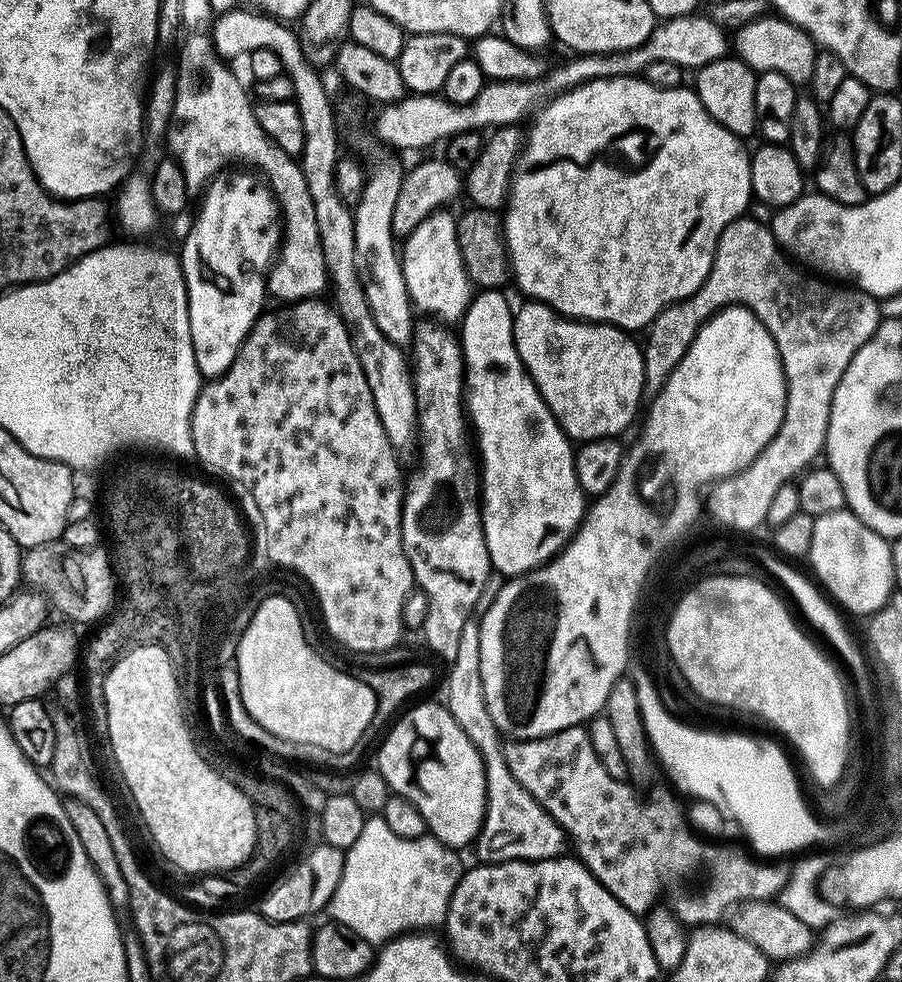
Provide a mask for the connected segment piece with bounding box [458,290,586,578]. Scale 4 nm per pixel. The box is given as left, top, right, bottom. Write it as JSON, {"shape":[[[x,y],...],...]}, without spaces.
{"shape":[[[480,290],[473,295],[472,299],[468,301],[468,309],[464,311],[463,320],[459,321],[458,329],[460,328],[460,332],[458,331],[458,339],[460,342],[460,349],[464,352],[464,406],[466,409],[466,415],[470,421],[471,431],[474,433],[475,443],[478,445],[478,464],[482,469],[482,515],[484,517],[484,537],[486,538],[486,546],[488,547],[488,557],[492,559],[492,567],[495,569],[497,573],[501,572],[504,575],[504,578],[515,578],[523,576],[525,573],[531,571],[534,568],[539,567],[541,564],[546,564],[551,560],[551,558],[556,557],[560,554],[561,551],[568,545],[568,541],[572,539],[575,533],[579,530],[580,524],[584,520],[585,511],[586,511],[586,493],[583,492],[580,488],[580,483],[578,482],[578,474],[576,473],[576,457],[574,455],[574,444],[573,441],[569,440],[567,436],[565,436],[564,431],[560,429],[558,426],[558,422],[554,418],[554,414],[550,409],[546,406],[546,402],[540,396],[540,392],[536,388],[536,384],[530,378],[530,374],[524,368],[524,363],[522,362],[522,358],[518,354],[518,350],[516,349],[516,344],[514,343],[514,322],[512,321],[514,315],[513,305],[508,305],[508,300],[503,296],[503,291],[500,290]]]}

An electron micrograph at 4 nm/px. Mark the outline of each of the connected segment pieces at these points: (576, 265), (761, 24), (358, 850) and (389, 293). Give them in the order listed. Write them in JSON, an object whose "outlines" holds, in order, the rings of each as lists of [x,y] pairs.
{"outlines":[[[[636,76],[624,77],[602,77],[600,80],[586,81],[577,88],[570,89],[560,96],[556,96],[547,101],[531,117],[532,129],[526,132],[526,139],[522,144],[522,151],[519,160],[516,161],[516,171],[512,173],[512,185],[508,188],[508,198],[506,207],[502,212],[504,245],[507,248],[508,263],[510,265],[510,276],[522,291],[525,297],[531,298],[533,301],[546,304],[559,312],[561,316],[575,318],[585,322],[599,322],[601,324],[614,324],[618,328],[625,330],[633,330],[632,328],[647,329],[652,321],[656,319],[657,314],[669,304],[675,304],[677,300],[686,300],[689,296],[693,296],[698,289],[704,285],[704,280],[710,274],[712,269],[712,259],[716,256],[716,244],[720,240],[722,230],[726,230],[726,226],[730,226],[730,222],[741,219],[745,215],[744,212],[748,208],[748,200],[753,199],[752,194],[752,161],[750,159],[749,149],[744,149],[741,137],[734,135],[730,130],[723,128],[712,115],[702,106],[702,102],[696,97],[695,91],[691,87],[679,86],[676,88],[660,88],[658,85],[651,84],[645,78],[637,78]]],[[[765,14],[748,25],[735,29],[735,55],[757,73],[777,72],[797,86],[807,85],[812,79],[817,49],[812,40],[798,26],[776,14]]],[[[372,814],[362,826],[354,846],[344,852],[344,869],[338,882],[338,890],[330,898],[326,909],[327,915],[335,923],[354,930],[363,940],[373,946],[383,946],[395,936],[409,932],[435,929],[435,924],[443,925],[448,919],[450,898],[458,886],[462,875],[460,868],[461,853],[454,848],[447,848],[442,841],[431,834],[414,838],[398,838],[390,826],[386,826],[383,815]]],[[[382,158],[367,173],[363,194],[354,206],[354,256],[356,273],[366,294],[374,322],[386,338],[398,345],[411,343],[416,318],[406,290],[404,267],[399,249],[394,248],[392,231],[394,205],[401,192],[404,168],[394,158]]]]}

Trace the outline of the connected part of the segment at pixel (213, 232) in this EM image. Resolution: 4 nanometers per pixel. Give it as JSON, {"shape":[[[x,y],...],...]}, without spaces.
{"shape":[[[225,170],[219,176],[212,177],[199,197],[200,209],[184,236],[184,245],[178,248],[180,269],[184,271],[184,281],[188,291],[188,313],[190,314],[190,334],[194,346],[194,358],[198,362],[201,377],[215,378],[220,376],[234,362],[248,331],[256,325],[266,305],[265,276],[230,276],[230,254],[226,258],[224,246],[232,246],[232,238],[238,232],[244,232],[244,226],[252,222],[252,218],[260,216],[260,210],[268,210],[268,198],[272,189],[259,175],[248,170]]]}

